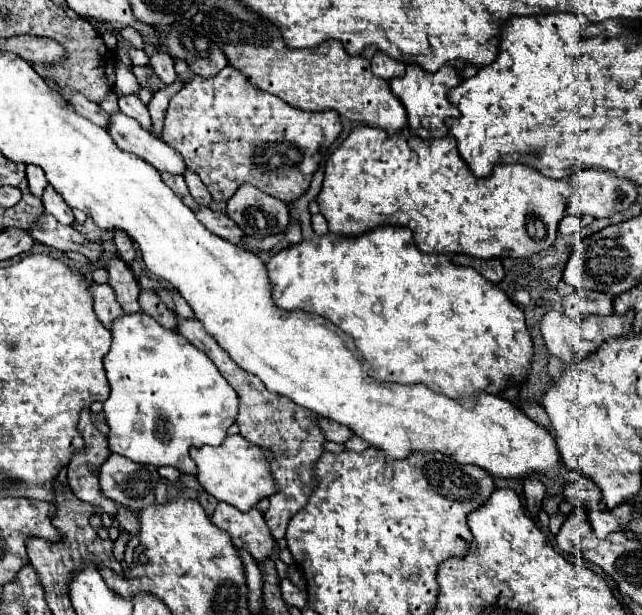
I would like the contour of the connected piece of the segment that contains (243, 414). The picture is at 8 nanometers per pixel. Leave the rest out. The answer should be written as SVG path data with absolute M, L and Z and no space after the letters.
M176 316L176 318L178 318L178 326L176 326L178 334L182 334L192 346L202 350L216 364L218 372L228 380L228 384L236 390L236 394L240 398L240 410L238 410L238 418L236 418L240 436L244 436L248 442L274 452L270 472L274 476L278 492L270 496L270 508L266 510L264 518L266 518L266 524L268 524L272 536L284 538L290 518L306 504L312 488L316 486L316 478L312 474L312 464L320 458L320 454L324 450L324 442L326 442L326 438L322 436L322 432L316 424L318 416L312 414L310 410L304 410L302 406L296 406L296 402L292 402L290 398L268 392L266 386L256 376L242 370L216 344L216 340L204 330L204 326L200 322L196 322L194 318L180 318L180 316Z

